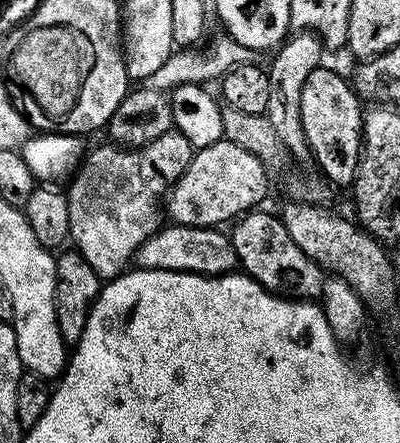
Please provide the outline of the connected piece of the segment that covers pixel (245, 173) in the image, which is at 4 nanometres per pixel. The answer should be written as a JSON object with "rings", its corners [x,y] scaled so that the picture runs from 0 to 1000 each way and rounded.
{"rings":[[[560,309],[483,343],[465,370],[465,388],[423,433],[420,456],[410,467],[413,483],[423,492],[428,485],[435,492],[428,497],[458,512],[573,506],[653,460],[645,456],[663,445],[665,420],[675,413],[665,395],[673,395],[670,379],[638,350]]]}

